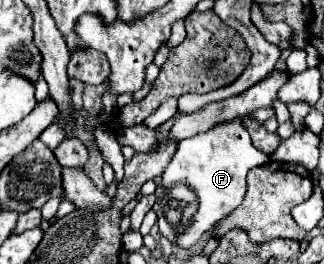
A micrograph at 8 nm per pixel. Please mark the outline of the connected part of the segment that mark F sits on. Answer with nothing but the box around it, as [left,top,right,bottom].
[154,119,270,247]

